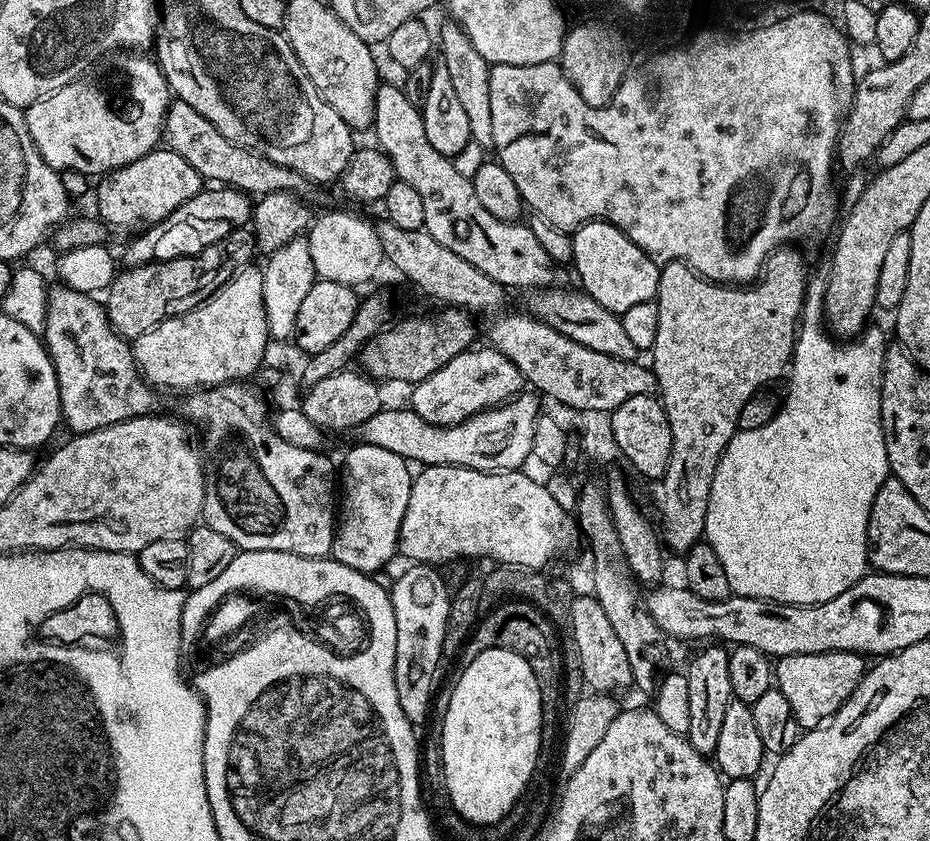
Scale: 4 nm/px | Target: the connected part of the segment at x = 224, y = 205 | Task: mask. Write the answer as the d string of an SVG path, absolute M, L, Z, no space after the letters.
M208 186L194 198L182 202L165 220L153 223L145 232L140 232L124 248L123 263L130 268L143 264L155 264L157 260L173 260L179 256L189 255L188 228L193 228L202 235L211 237L212 224L219 230L245 227L251 221L254 204L246 192L229 186Z

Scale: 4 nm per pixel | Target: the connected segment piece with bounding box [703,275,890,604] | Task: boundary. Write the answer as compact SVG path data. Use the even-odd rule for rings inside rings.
M813 275L809 279L808 290L804 297L803 327L799 329L796 338L796 351L792 354L790 365L792 381L788 384L788 397L785 398L784 404L782 400L782 407L776 415L770 422L758 426L758 430L737 431L728 444L728 449L720 455L720 461L712 479L703 539L712 547L714 554L718 554L718 562L722 562L722 570L726 570L726 578L730 582L733 593L738 596L773 600L779 604L821 604L822 602L830 602L830 598L838 598L838 594L842 594L842 590L850 590L850 586L854 586L854 582L861 580L870 568L868 519L872 503L882 482L889 479L890 476L882 418L880 417L886 339L884 340L883 330L872 328L873 326L865 327L855 342L841 342L839 339L833 338L829 329L825 327L826 321L824 319L824 291L827 286L827 279L823 275Z

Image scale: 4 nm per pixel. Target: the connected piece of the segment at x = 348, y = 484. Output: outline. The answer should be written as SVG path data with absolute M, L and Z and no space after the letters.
M360 442L357 443L357 448L352 448L344 456L344 472L342 468L342 499L338 504L338 523L336 526L336 537L332 540L331 559L342 562L342 566L350 566L359 572L367 572L376 574L379 568L384 568L392 560L392 555L395 557L398 552L400 543L400 527L402 526L402 518L406 514L406 502L410 502L410 490L412 489L413 473L408 473L410 468L409 461L404 460L398 454L390 454L390 450L382 450L382 446L370 446L369 444Z

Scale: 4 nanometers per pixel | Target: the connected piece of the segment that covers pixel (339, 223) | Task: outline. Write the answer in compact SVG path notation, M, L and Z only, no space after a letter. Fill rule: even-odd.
M328 212L317 220L315 217L314 223L307 229L306 239L310 258L314 258L314 270L322 280L361 286L379 270L385 259L377 225L352 212Z

